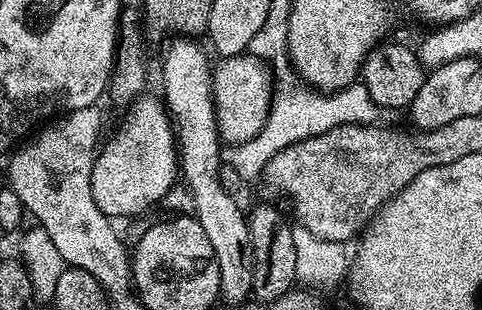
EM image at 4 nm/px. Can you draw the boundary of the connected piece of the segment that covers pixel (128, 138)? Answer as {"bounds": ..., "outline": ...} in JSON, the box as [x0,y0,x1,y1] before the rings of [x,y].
{"bounds":[92,96,180,220],"outline":[[[142,96],[133,103],[130,111],[134,111],[127,116],[126,123],[115,132],[114,139],[106,146],[106,154],[110,158],[146,158],[146,194],[142,191],[142,174],[138,170],[118,170],[117,164],[110,162],[103,170],[102,167],[95,168],[92,172],[92,200],[96,200],[96,208],[103,210],[111,220],[130,220],[141,215],[146,198],[154,204],[161,203],[162,197],[180,178],[176,131],[171,115],[157,97],[148,97]]]}

